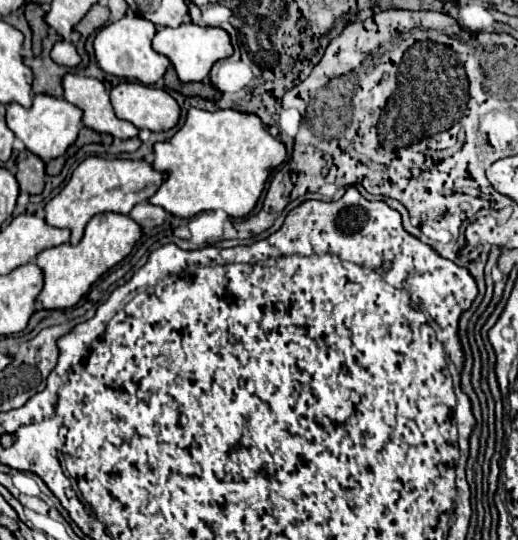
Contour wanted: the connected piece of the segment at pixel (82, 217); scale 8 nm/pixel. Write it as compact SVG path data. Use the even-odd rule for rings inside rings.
M99 156L85 158L71 174L71 180L65 188L47 202L45 206L45 220L55 228L69 228L71 230L71 244L77 244L83 238L83 230L87 222L101 212L121 212L129 214L131 208L139 202L147 202L159 186L165 182L167 172L155 170L145 160L107 160Z

